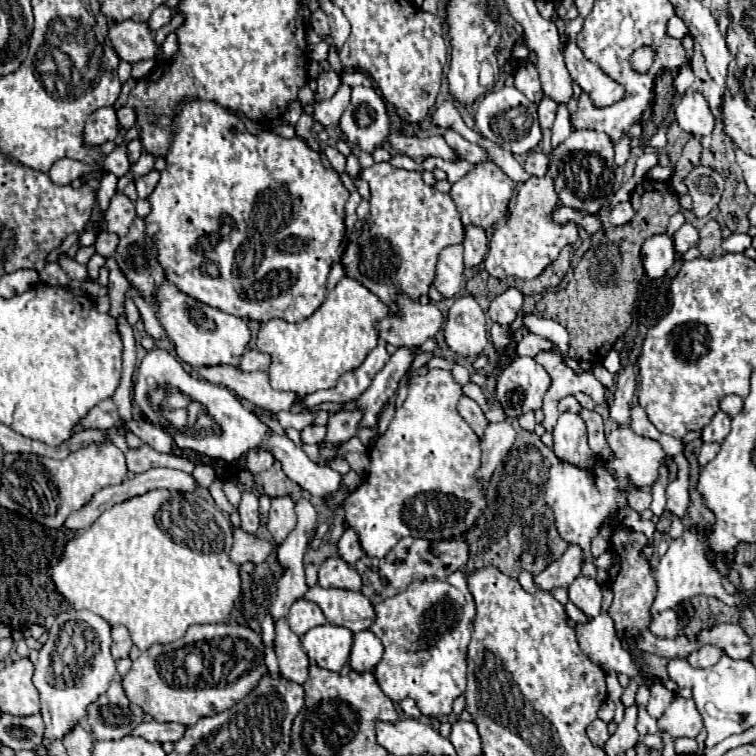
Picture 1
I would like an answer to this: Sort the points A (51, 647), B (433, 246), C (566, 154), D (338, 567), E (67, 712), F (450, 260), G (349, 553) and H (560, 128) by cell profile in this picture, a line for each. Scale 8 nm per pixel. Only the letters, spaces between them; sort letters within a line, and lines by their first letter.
A E
B
C
D
F
G
H

